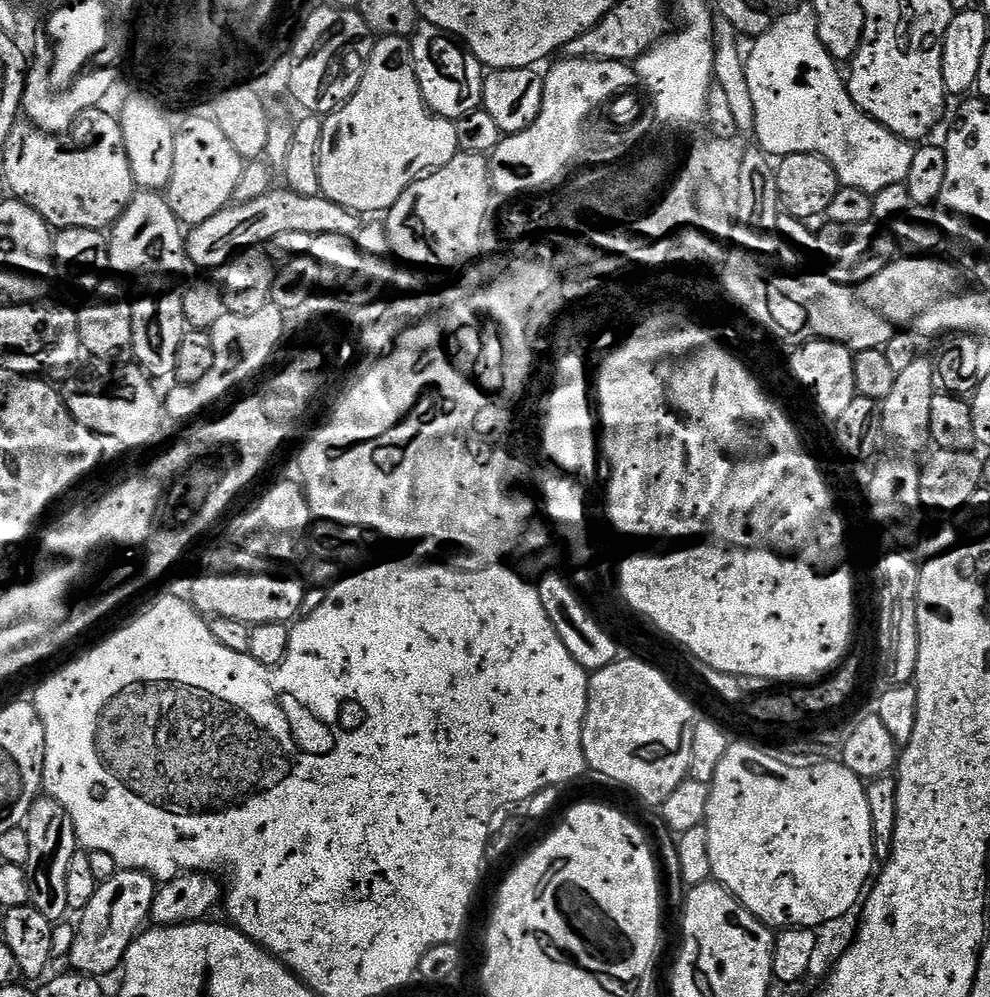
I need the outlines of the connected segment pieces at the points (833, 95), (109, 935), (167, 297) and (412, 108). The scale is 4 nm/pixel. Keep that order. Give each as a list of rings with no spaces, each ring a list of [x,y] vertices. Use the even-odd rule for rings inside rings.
[[[800,2],[795,8],[788,9],[784,15],[765,30],[761,36],[755,37],[751,41],[752,49],[747,49],[746,63],[746,82],[750,82],[750,98],[754,98],[754,126],[756,127],[755,135],[759,136],[776,136],[776,140],[780,143],[781,157],[789,156],[790,154],[806,154],[813,152],[822,158],[826,158],[826,162],[830,162],[830,166],[834,166],[834,170],[838,174],[841,185],[846,188],[857,188],[858,190],[866,190],[875,194],[878,190],[886,190],[886,186],[894,186],[895,184],[903,184],[907,181],[910,174],[910,162],[914,162],[914,154],[916,148],[913,141],[904,140],[898,134],[891,132],[886,126],[879,124],[873,116],[867,116],[854,101],[848,92],[848,85],[845,77],[840,76],[837,61],[832,59],[832,55],[826,50],[826,46],[822,46],[822,42],[818,38],[818,26],[816,25],[816,15],[812,9],[811,3]]]
[[[133,868],[119,869],[114,878],[97,883],[90,906],[79,913],[74,946],[66,957],[67,963],[72,963],[69,965],[77,972],[97,978],[110,975],[119,964],[121,967],[128,955],[128,947],[141,935],[143,928],[140,927],[149,923],[157,887],[157,881],[150,874]]]
[[[140,190],[137,191],[136,195],[132,197],[130,206],[126,206],[126,210],[122,214],[122,218],[118,218],[118,222],[112,225],[110,229],[110,235],[108,236],[108,249],[110,250],[110,265],[113,269],[121,268],[128,276],[133,276],[138,283],[144,288],[149,288],[152,292],[164,292],[161,296],[144,296],[141,300],[138,298],[132,300],[132,313],[134,314],[134,350],[132,355],[134,357],[135,363],[139,364],[149,376],[152,377],[153,381],[161,382],[169,376],[169,378],[175,377],[176,374],[176,363],[178,362],[178,346],[182,343],[182,338],[186,331],[186,325],[184,323],[184,294],[183,291],[177,290],[177,292],[172,292],[176,287],[179,289],[181,285],[189,279],[188,271],[193,271],[194,265],[191,258],[188,256],[188,246],[186,243],[186,232],[180,223],[180,219],[174,214],[174,210],[170,205],[168,205],[167,199],[159,191],[156,190]]]
[[[380,36],[373,43],[368,69],[364,71],[362,82],[352,91],[351,98],[336,111],[327,113],[323,121],[318,166],[320,195],[338,202],[340,206],[346,206],[351,212],[387,213],[411,184],[432,169],[446,166],[446,162],[454,159],[460,151],[455,123],[436,116],[423,100],[418,74],[415,72],[412,46],[403,36]]]

